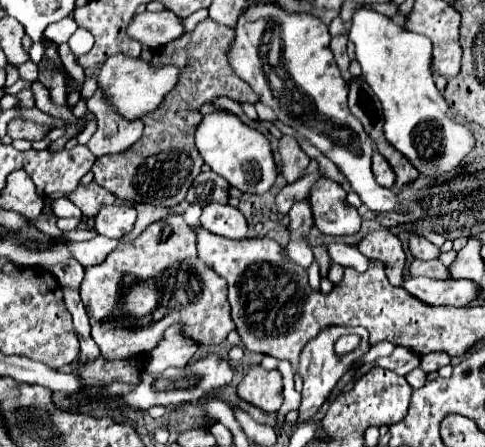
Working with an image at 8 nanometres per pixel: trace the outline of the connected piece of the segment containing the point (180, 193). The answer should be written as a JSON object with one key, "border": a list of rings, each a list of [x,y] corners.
{"border":[[[207,17],[191,33],[185,33],[177,41],[171,41],[155,51],[151,63],[177,65],[181,69],[181,83],[177,83],[177,89],[165,97],[165,105],[161,105],[153,117],[143,117],[145,131],[135,145],[119,155],[105,155],[95,161],[91,169],[95,173],[95,183],[129,203],[141,201],[173,207],[185,199],[189,185],[203,167],[203,159],[193,139],[193,133],[201,123],[201,105],[211,103],[215,97],[229,97],[233,101],[251,105],[259,101],[259,95],[243,79],[239,79],[229,65],[227,53],[235,39],[233,33],[235,31],[231,27],[219,25]]]}

